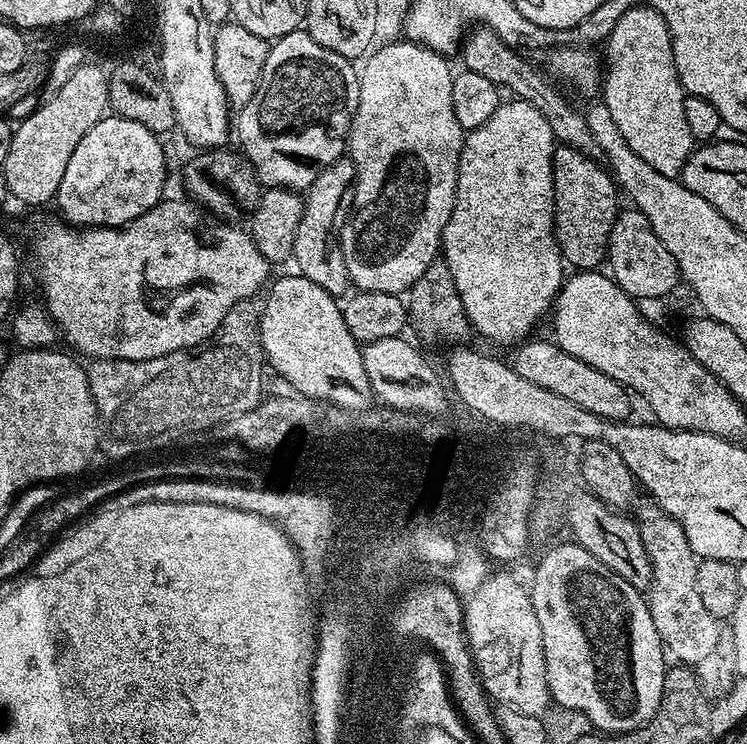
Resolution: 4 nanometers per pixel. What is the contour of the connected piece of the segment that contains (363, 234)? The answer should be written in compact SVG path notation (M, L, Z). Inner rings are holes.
M407 38L399 39L394 41L393 44L382 45L380 49L377 47L363 61L363 64L365 63L364 68L362 64L358 72L360 77L358 106L352 119L352 129L348 131L346 141L352 161L356 163L356 182L354 191L350 196L352 213L349 214L348 221L346 221L346 216L342 227L339 229L338 243L340 258L346 262L349 281L361 292L407 293L408 289L414 286L414 282L418 282L418 278L422 278L422 274L426 274L426 266L430 266L430 262L434 262L441 255L446 222L450 222L450 214L454 210L454 202L456 201L456 179L458 178L458 166L460 165L460 151L464 145L466 135L465 128L458 126L458 118L454 118L454 94L452 93L454 68L448 65L451 63L440 53L430 50L424 44L415 44L413 40Z

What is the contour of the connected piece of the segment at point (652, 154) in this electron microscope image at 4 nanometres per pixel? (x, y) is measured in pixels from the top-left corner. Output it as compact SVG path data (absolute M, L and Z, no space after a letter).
M640 2L625 10L606 41L608 72L602 76L602 102L610 110L622 138L658 174L679 177L694 149L683 110L686 93L674 62L672 35L658 10Z

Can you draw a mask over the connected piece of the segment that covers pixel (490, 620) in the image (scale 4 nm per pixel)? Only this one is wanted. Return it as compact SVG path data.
M494 577L492 583L478 586L464 604L464 629L472 657L476 660L480 683L489 697L497 705L543 717L549 711L550 697L544 688L546 668L545 656L540 649L541 633L520 588L508 580Z

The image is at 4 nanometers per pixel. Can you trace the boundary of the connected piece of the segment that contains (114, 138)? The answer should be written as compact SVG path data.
M115 114L105 115L104 119L90 126L90 130L86 130L86 138L74 146L74 154L70 154L66 174L62 174L62 182L56 191L54 204L55 207L60 207L59 215L73 226L121 228L134 218L146 214L146 210L160 203L165 195L164 148L160 145L160 140L161 137L146 130L142 122L134 122Z

